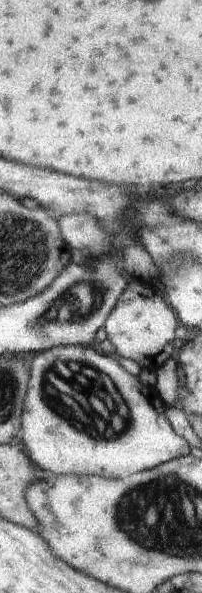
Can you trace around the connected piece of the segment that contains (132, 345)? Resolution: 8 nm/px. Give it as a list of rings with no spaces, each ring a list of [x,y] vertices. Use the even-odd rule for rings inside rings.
[[[129,277],[127,286],[120,294],[116,305],[105,320],[104,329],[107,338],[116,353],[136,361],[142,368],[156,371],[170,357],[175,357],[174,340],[178,316],[161,293],[141,280]]]

